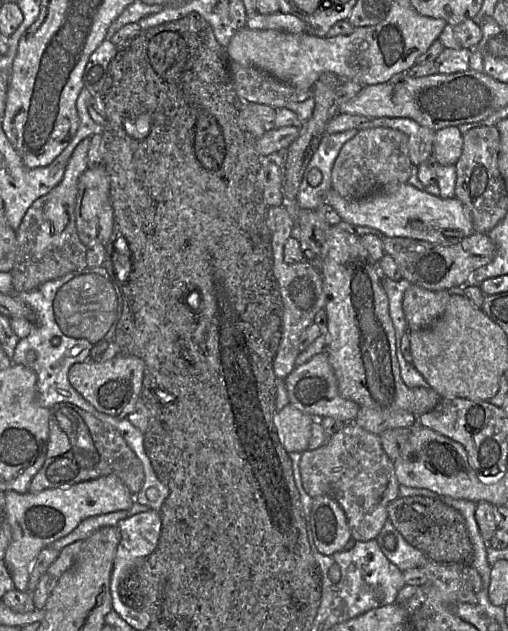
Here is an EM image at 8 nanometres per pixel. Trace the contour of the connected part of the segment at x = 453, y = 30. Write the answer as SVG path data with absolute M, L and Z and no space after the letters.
M472 19L459 24L447 24L438 40L446 49L473 49L483 37L481 27Z

